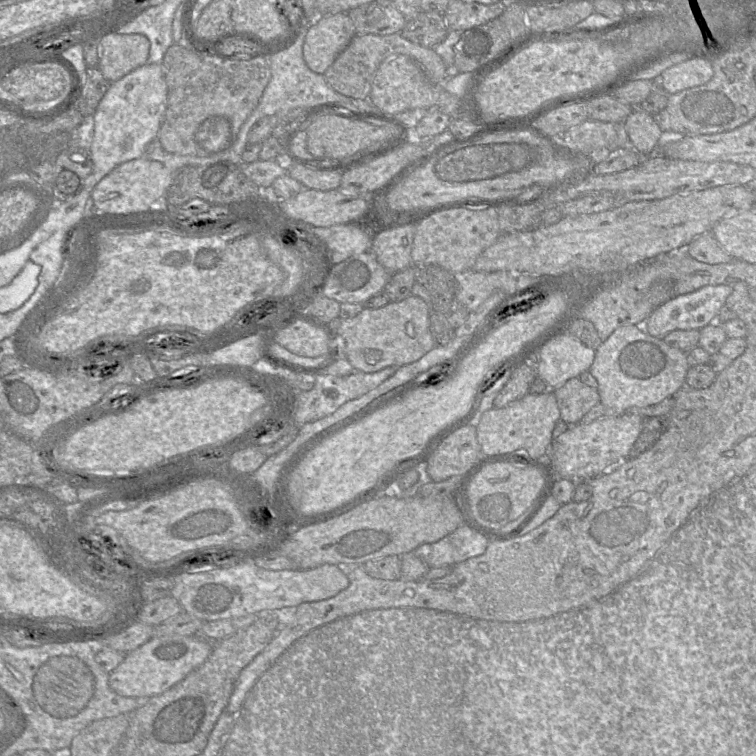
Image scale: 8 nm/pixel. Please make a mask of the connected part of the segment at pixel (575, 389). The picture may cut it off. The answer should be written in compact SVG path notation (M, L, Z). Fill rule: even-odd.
M579 377L566 381L554 390L561 420L576 425L594 406L600 403L597 389L584 384Z

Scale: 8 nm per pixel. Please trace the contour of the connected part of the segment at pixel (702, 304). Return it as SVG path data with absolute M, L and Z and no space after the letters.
M726 285L704 286L694 292L672 297L658 306L648 318L637 324L637 327L651 336L663 339L674 330L700 330L703 327L716 322L721 308L733 289Z

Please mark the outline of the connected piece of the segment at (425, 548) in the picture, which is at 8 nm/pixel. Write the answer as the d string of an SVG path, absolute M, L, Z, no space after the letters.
M462 524L439 541L418 546L413 553L430 568L453 566L482 555L489 543L482 534Z

